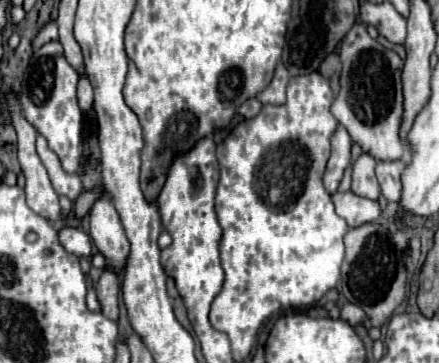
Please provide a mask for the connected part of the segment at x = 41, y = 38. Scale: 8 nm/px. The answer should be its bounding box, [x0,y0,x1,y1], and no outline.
[33,21,58,49]

